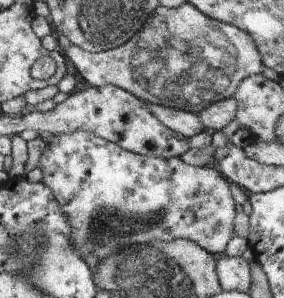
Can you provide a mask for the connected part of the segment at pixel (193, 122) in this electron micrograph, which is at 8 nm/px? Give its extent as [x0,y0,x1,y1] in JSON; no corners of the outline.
[147,103,207,137]

